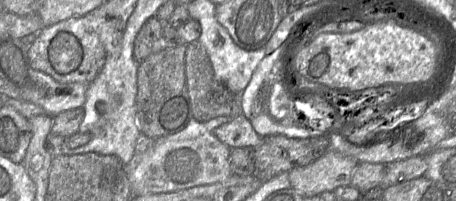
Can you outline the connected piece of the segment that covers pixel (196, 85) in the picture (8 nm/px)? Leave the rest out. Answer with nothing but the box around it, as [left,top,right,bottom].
[185,40,230,122]

